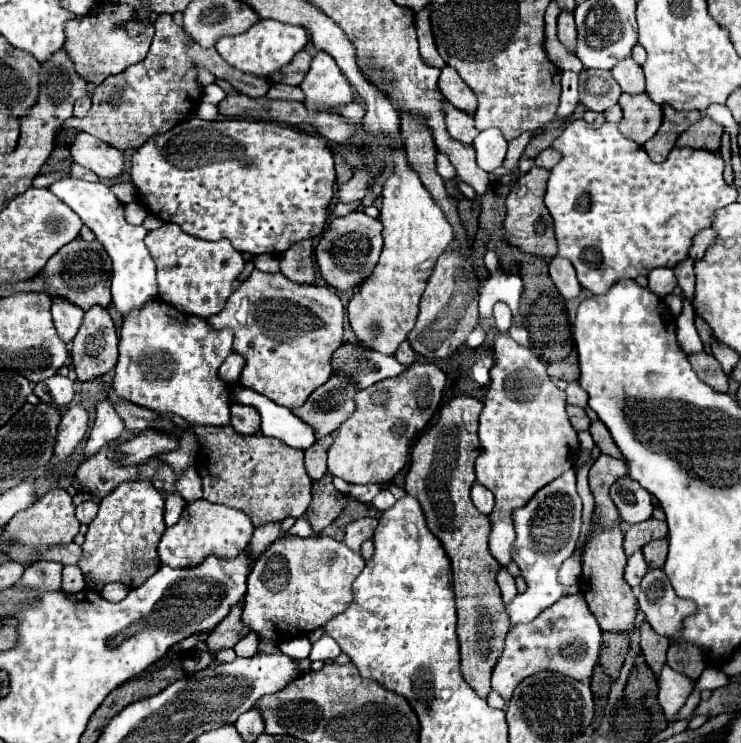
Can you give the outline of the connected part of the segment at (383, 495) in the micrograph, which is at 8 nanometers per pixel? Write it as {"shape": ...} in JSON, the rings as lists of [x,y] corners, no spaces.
{"shape":[[[380,490],[380,492],[376,494],[376,498],[372,500],[372,504],[374,504],[378,510],[388,510],[394,502],[396,502],[396,498],[392,496],[390,490]]]}

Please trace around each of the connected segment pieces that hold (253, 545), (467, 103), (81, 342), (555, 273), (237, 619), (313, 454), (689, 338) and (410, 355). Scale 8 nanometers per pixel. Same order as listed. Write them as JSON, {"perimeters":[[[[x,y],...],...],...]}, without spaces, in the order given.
{"perimeters":[[[[270,522],[270,524],[264,524],[264,526],[258,526],[252,534],[252,540],[246,548],[246,554],[250,556],[250,560],[256,560],[278,536],[280,536],[280,524],[278,522]]],[[[450,66],[442,68],[440,80],[438,82],[446,82],[446,98],[460,110],[474,114],[476,110],[476,96],[474,92],[462,82],[462,78],[458,76],[458,72]]],[[[92,306],[90,310],[86,310],[82,326],[78,330],[78,336],[74,336],[74,340],[72,340],[70,356],[72,356],[72,364],[74,364],[74,370],[76,370],[80,382],[98,378],[100,374],[104,374],[104,372],[108,372],[116,366],[116,360],[118,360],[118,334],[116,334],[116,326],[114,326],[114,322],[112,322],[106,308]]],[[[552,258],[550,260],[550,278],[554,282],[554,286],[558,288],[558,292],[566,298],[566,300],[572,300],[580,294],[580,282],[576,278],[576,270],[572,266],[570,260],[566,258]]],[[[234,604],[234,608],[230,608],[230,614],[210,632],[206,640],[210,654],[220,648],[232,648],[238,640],[242,640],[250,632],[250,628],[242,622],[240,614],[242,614],[242,604]]],[[[332,436],[318,438],[310,450],[304,450],[304,466],[308,470],[308,476],[312,480],[320,480],[322,474],[326,472],[326,452],[332,444]]],[[[684,298],[684,308],[682,308],[680,316],[676,318],[676,338],[678,338],[680,348],[686,354],[702,352],[702,342],[694,328],[694,308],[686,298]]],[[[402,342],[402,344],[398,346],[398,350],[396,350],[394,358],[396,358],[400,364],[410,366],[410,364],[416,360],[416,352],[410,348],[410,344],[408,344],[408,342]]]]}

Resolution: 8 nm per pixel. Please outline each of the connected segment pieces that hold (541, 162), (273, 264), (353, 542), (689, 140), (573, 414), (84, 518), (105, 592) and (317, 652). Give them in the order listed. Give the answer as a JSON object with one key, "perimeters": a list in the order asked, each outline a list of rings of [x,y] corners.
{"perimeters":[[[[546,148],[546,150],[542,150],[542,152],[538,154],[538,158],[536,158],[536,166],[550,170],[558,160],[560,160],[560,154],[558,154],[556,150],[552,150],[552,148]]],[[[264,254],[264,256],[256,256],[254,258],[254,266],[258,270],[264,270],[264,272],[278,272],[278,258],[272,256],[272,254]]],[[[360,518],[360,520],[354,520],[346,526],[346,536],[344,536],[344,544],[354,550],[354,552],[360,552],[360,546],[364,540],[370,540],[374,530],[376,530],[376,524],[378,520],[376,518]]],[[[702,118],[696,124],[692,124],[684,134],[678,138],[676,146],[688,146],[688,148],[700,148],[708,152],[718,152],[720,150],[720,136],[724,128],[716,124],[710,118]]],[[[568,406],[568,416],[570,416],[570,422],[572,422],[572,426],[574,426],[576,432],[580,432],[580,430],[588,430],[588,428],[590,428],[590,418],[586,416],[584,408]]],[[[86,500],[86,502],[82,502],[82,504],[76,506],[76,518],[78,518],[82,524],[90,524],[90,522],[94,520],[96,512],[98,512],[98,504],[92,502],[92,500]]],[[[112,582],[112,584],[106,584],[104,588],[102,588],[102,596],[106,598],[106,600],[110,600],[110,602],[120,602],[124,596],[128,594],[128,588],[124,588],[120,582]]],[[[324,634],[320,640],[316,640],[312,644],[312,652],[310,652],[310,660],[334,660],[340,654],[340,646],[336,640],[328,638],[328,634]]]]}

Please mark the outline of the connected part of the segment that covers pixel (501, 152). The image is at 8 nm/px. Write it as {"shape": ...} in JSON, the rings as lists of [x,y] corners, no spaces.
{"shape":[[[488,128],[482,130],[476,138],[474,138],[474,150],[476,150],[476,162],[482,170],[492,172],[496,170],[504,156],[506,156],[506,138],[502,136],[502,132],[498,128]]]}

